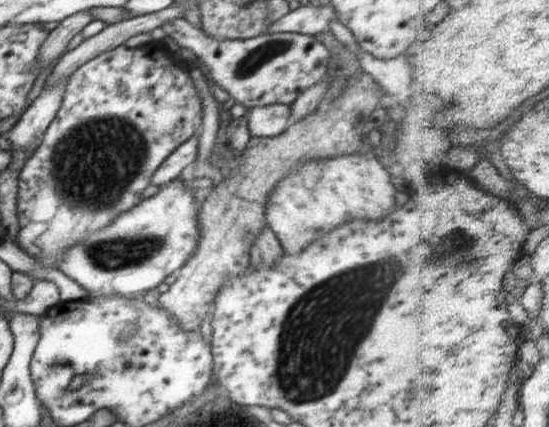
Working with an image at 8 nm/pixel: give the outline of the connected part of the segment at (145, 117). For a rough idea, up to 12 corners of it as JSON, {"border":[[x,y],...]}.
{"border":[[165,53],[74,70],[19,171],[16,245],[46,268],[143,200],[198,133]]}

